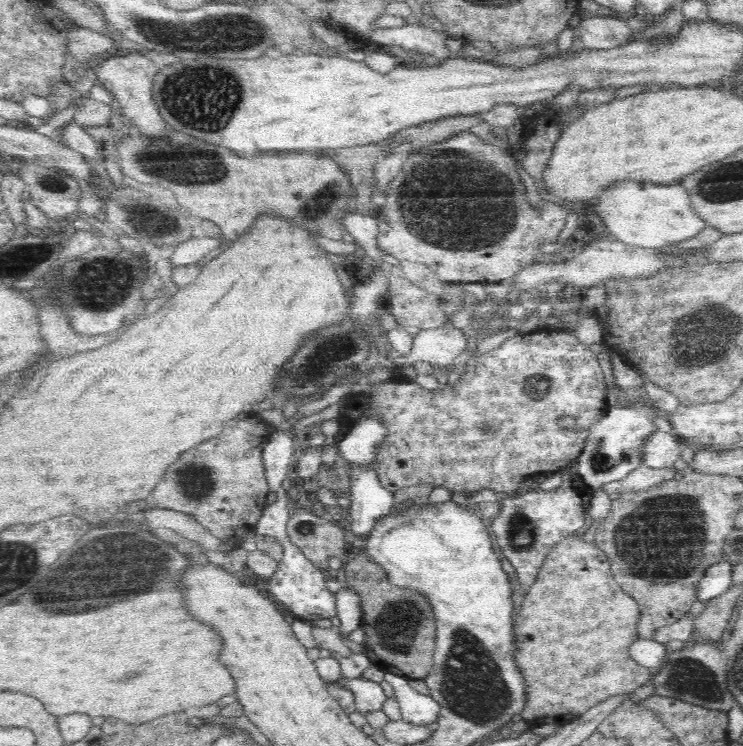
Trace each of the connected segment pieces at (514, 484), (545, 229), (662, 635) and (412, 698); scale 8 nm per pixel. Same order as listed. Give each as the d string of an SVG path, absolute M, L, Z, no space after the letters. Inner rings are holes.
M534 328L534 332L538 334L524 334L524 336L514 336L506 339L499 347L495 347L482 354L478 354L477 357L470 358L465 364L465 373L460 376L460 380L457 385L449 385L447 383L439 385L437 389L428 390L423 388L416 381L408 381L408 379L398 379L394 376L390 379L382 380L368 390L368 392L349 393L347 396L347 403L345 404L344 412L338 417L342 422L342 426L354 426L358 420L366 418L366 416L372 416L375 414L377 418L381 420L381 423L387 428L386 440L383 440L377 454L377 461L371 466L376 471L381 485L388 490L388 492L396 492L400 488L405 486L416 486L416 484L431 484L434 487L444 486L448 488L450 492L456 494L472 494L472 492L478 492L484 488L489 488L494 492L498 492L500 495L516 495L522 492L525 479L530 474L538 474L542 472L554 473L565 469L570 466L577 456L582 452L584 443L586 443L586 436L588 428L596 422L590 422L590 420L600 420L602 414L606 414L608 410L608 404L606 404L607 386L604 382L604 376L602 376L602 370L598 366L597 356L590 350L588 344L582 344L573 334L556 330L538 330ZM534 378L546 378L546 384L548 388L544 392L538 392L536 388L542 386L540 380L534 380ZM564 416L572 416L576 420L576 428L574 430L560 430L558 426L558 420L562 420Z
M464 130L429 147L416 148L384 194L386 202L378 211L388 218L386 220L377 218L379 222L377 245L386 250L386 254L396 257L399 261L412 261L429 266L434 272L438 272L442 284L499 281L507 283L524 267L545 256L540 247L545 242L559 240L558 234L565 228L570 212L566 205L557 205L544 200L540 203L541 209L531 206L526 200L524 194L526 190L521 178L518 178L516 166L508 168L494 164L488 166L476 164L476 162L490 162L490 154L494 152L495 147L469 130Z
M696 601L691 609L675 623L669 624L660 628L653 636L651 640L658 642L660 644L667 644L669 641L683 641L690 644L694 641L694 620L696 616L708 606L708 602L702 603Z
M385 672L385 680L394 689L394 699L399 706L401 719L408 724L435 724L438 720L441 707L432 696L416 692L409 684L408 679Z

